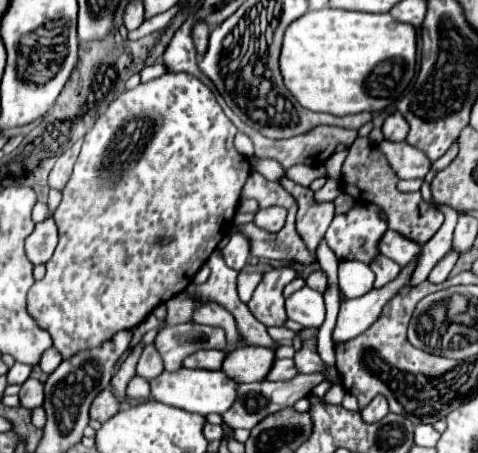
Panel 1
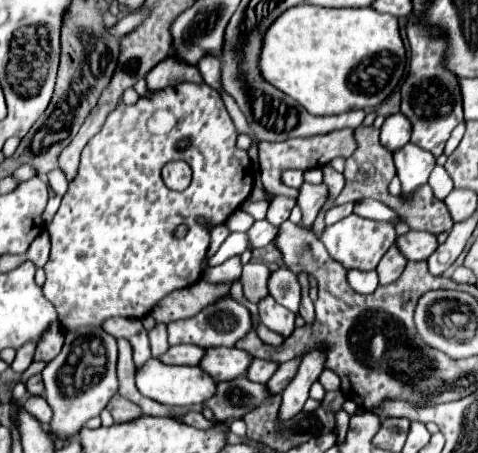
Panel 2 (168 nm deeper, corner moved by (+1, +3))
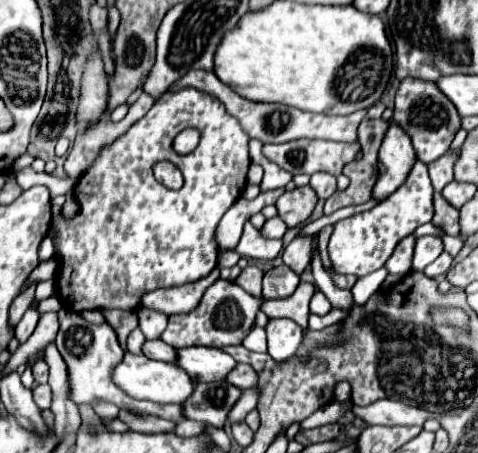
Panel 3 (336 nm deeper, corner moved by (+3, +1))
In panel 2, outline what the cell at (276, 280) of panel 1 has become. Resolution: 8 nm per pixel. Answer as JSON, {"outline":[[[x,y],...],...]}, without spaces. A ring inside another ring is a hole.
{"outline":[[[266,295],[260,303],[258,303],[258,317],[260,323],[264,323],[268,329],[288,337],[294,331],[294,319],[296,315],[292,311],[288,311],[286,307],[280,307],[272,295]]]}

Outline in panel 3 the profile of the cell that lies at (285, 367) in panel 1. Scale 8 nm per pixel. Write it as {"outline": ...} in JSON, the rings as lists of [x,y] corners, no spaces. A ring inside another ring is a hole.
{"outline":[[[236,363],[234,369],[228,373],[226,377],[228,383],[232,383],[234,387],[238,389],[250,389],[250,387],[256,387],[256,381],[258,381],[258,373],[254,373],[254,369],[246,363]]]}

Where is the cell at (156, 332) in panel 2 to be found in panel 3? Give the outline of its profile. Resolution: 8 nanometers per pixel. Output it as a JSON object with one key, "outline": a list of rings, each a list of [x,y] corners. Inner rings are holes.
{"outline":[[[140,305],[136,309],[138,313],[138,327],[142,329],[146,339],[158,339],[162,335],[162,331],[166,329],[168,317],[164,313],[154,313],[154,309],[146,309],[144,305]]]}

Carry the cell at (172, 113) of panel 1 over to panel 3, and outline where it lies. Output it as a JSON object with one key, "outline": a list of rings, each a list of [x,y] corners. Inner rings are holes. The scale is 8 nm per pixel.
{"outline":[[[192,87],[178,93],[164,93],[126,135],[102,149],[92,167],[80,177],[74,189],[80,205],[78,215],[70,221],[62,215],[52,221],[58,233],[54,243],[58,247],[56,285],[64,307],[76,313],[90,309],[136,309],[142,295],[148,291],[178,287],[206,277],[216,267],[220,253],[214,237],[216,227],[246,187],[246,173],[250,167],[248,141],[250,137],[240,129],[238,119],[228,115],[218,99]],[[188,127],[200,131],[200,143],[192,153],[178,155],[172,147],[174,137]],[[158,161],[170,161],[182,171],[182,189],[170,191],[154,179],[152,165]]]}

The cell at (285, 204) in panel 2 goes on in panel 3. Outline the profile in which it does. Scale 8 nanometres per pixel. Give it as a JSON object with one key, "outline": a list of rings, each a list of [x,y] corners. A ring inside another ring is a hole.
{"outline":[[[304,185],[294,187],[292,191],[284,191],[284,195],[276,201],[276,207],[288,227],[298,227],[312,215],[316,203],[318,203],[316,191],[310,185]]]}

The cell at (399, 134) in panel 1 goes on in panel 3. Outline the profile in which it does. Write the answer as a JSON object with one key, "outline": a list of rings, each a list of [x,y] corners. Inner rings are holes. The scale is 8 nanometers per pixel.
{"outline":[[[390,123],[378,153],[378,181],[372,189],[372,199],[380,203],[390,197],[390,193],[398,191],[414,167],[414,161],[416,153],[410,137],[398,125]]]}

